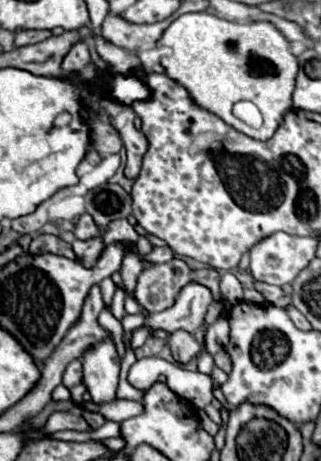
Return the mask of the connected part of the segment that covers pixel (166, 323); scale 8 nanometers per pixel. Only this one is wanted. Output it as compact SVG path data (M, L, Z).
M187 284L171 308L167 308L163 312L153 312L145 318L143 326L133 334L131 346L133 348L143 346L143 342L149 338L149 334L153 330L165 330L167 334L171 334L171 332L183 328L183 330L191 332L203 348L205 330L207 330L205 312L211 302L213 302L213 296L211 296L209 288L205 288L201 284Z

